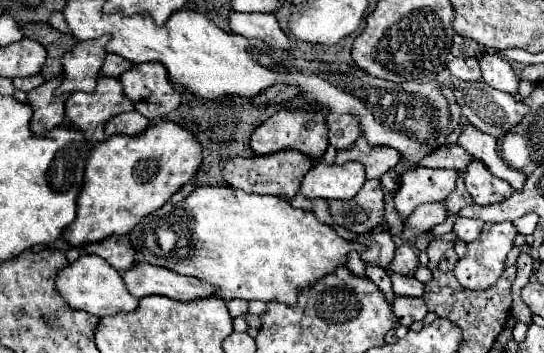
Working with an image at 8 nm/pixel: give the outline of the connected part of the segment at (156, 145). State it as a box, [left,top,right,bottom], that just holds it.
[62,121,200,247]

